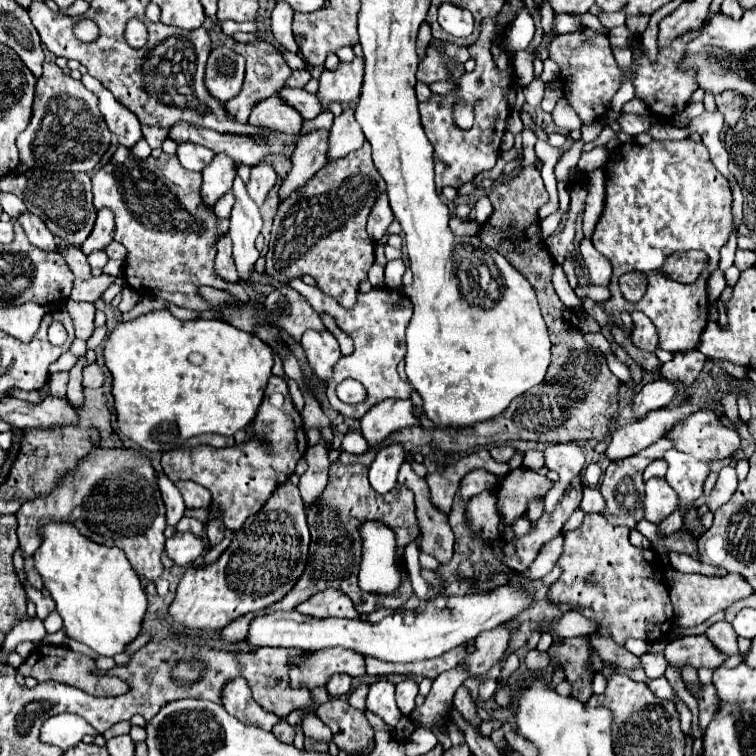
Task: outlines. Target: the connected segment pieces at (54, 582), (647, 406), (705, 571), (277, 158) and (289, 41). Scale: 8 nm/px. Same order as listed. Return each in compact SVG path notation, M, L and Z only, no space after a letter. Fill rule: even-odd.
M46 525L44 541L34 553L34 567L42 575L70 639L88 645L102 657L114 657L138 637L148 599L120 549L96 545L70 525Z
M664 379L650 381L634 395L632 413L636 419L642 419L646 413L656 411L656 409L672 403L674 397L676 397L676 385L674 383L668 383Z
M674 553L672 557L672 565L682 571L682 573L702 573L702 575L724 576L727 574L726 569L718 569L716 566L704 565L696 559L692 559L690 555L682 555L682 553Z
M266 155L262 161L264 161L264 163L268 163L268 165L272 165L272 167L274 167L274 171L276 171L276 173L280 173L280 177L282 177L282 179L284 179L284 175L282 175L282 173L288 173L288 171L290 171L290 167L292 167L290 157L286 157L286 155Z
M278 1L274 11L272 11L272 33L274 39L284 45L288 51L298 51L298 45L292 37L292 7L284 1Z

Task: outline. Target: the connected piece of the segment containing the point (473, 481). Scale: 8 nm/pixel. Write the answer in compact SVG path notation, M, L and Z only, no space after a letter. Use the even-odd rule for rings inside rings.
M474 469L472 473L468 473L462 481L460 481L460 497L464 501L464 505L470 501L470 497L479 492L488 490L497 485L497 479L494 474L484 471L484 469Z

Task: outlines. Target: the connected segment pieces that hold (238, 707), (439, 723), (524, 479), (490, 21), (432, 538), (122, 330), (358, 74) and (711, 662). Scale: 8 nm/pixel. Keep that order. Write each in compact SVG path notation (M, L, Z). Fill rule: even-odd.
M234 679L224 687L222 705L232 717L242 721L244 725L254 725L264 731L270 731L280 721L280 717L276 717L274 713L260 709L260 705L256 705L256 701L250 695L234 697L234 689L248 689L248 683L244 679Z
M458 665L456 669L440 673L434 683L430 693L426 695L426 701L422 707L416 707L410 715L410 719L418 719L420 725L432 729L432 727L446 727L448 737L452 739L454 745L464 743L464 735L448 721L448 711L452 707L452 697L456 689L470 677L468 669L464 665Z
M518 467L504 477L504 483L496 487L498 511L512 525L526 513L526 503L532 497L544 497L552 489L552 481L546 475Z
M488 17L482 21L480 37L474 45L468 47L472 59L476 61L476 69L472 73L462 75L456 81L456 91L448 95L430 95L428 101L418 103L422 127L426 131L426 137L434 145L434 165L436 165L436 187L442 189L446 185L450 187L462 187L468 183L474 175L490 171L498 159L498 149L502 143L502 135L506 131L506 119L510 115L510 107L506 101L506 89L514 83L514 67L512 67L512 55L506 47L506 31L510 29L510 23L506 27L496 29L498 17ZM464 99L468 103L474 103L474 127L470 131L462 131L454 127L452 123L452 105Z
M404 463L398 473L398 483L406 485L414 493L416 503L416 517L422 531L420 549L432 555L440 565L446 565L454 553L454 535L448 525L448 515L442 513L430 499L428 483L420 479L410 463Z
M152 311L148 315L136 317L128 323L118 323L116 329L108 335L104 343L104 365L112 375L112 395L114 395L114 409L116 409L116 423L118 429L136 445L140 445L146 451L170 451L182 447L182 443L190 437L202 435L202 433L220 433L220 435L234 435L240 429L246 429L252 423L252 417L256 417L256 409L262 401L266 383L272 375L272 353L266 343L262 343L254 333L246 333L242 329L232 327L226 321L218 319L196 319L196 321L180 321L170 311Z
M354 57L352 63L338 63L334 71L324 69L320 75L320 91L318 97L328 109L328 103L338 101L354 101L360 97L362 89L362 77L364 77L364 59Z
M692 635L692 637L674 639L666 645L664 653L666 653L666 659L670 665L682 667L684 663L690 663L696 669L700 669L700 667L716 669L728 659L728 655L720 653L710 643L710 639L706 635Z

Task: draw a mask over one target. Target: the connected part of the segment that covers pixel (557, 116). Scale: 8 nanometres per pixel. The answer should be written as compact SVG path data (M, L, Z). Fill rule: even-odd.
M562 98L555 106L552 117L554 123L566 131L574 131L574 129L580 129L580 119L576 117L574 109L568 105L568 101Z

